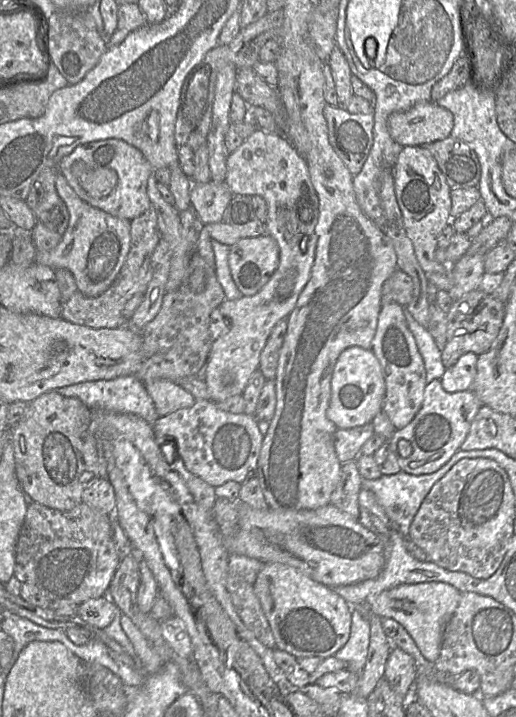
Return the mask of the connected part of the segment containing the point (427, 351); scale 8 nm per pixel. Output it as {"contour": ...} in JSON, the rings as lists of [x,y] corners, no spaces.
{"contour":[[[403,306],[403,313],[408,328],[412,332],[418,350],[423,358],[427,384],[434,379],[440,379],[446,370],[442,362],[441,351],[437,347],[428,329],[419,324],[405,306]]]}

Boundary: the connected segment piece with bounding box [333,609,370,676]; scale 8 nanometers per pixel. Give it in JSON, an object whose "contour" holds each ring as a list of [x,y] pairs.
{"contour":[[[352,609],[351,631],[347,643],[333,656],[347,665],[347,670],[360,676],[368,653],[370,625],[357,609]]]}

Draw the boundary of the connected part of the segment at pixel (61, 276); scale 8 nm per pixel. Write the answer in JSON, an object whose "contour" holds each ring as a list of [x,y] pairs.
{"contour":[[[150,207],[141,216],[131,221],[131,243],[127,258],[111,286],[98,297],[86,297],[77,288],[73,274],[67,269],[55,270],[55,277],[61,295],[61,317],[67,322],[94,329],[115,329],[124,327],[122,316],[125,303],[136,294],[143,294],[149,281],[149,266],[152,254],[161,239],[157,214]]]}

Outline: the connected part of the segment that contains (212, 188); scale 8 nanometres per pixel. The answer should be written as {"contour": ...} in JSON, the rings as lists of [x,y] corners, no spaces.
{"contour":[[[209,181],[194,184],[190,192],[191,207],[204,225],[223,220],[224,213],[234,194],[224,182]]]}

